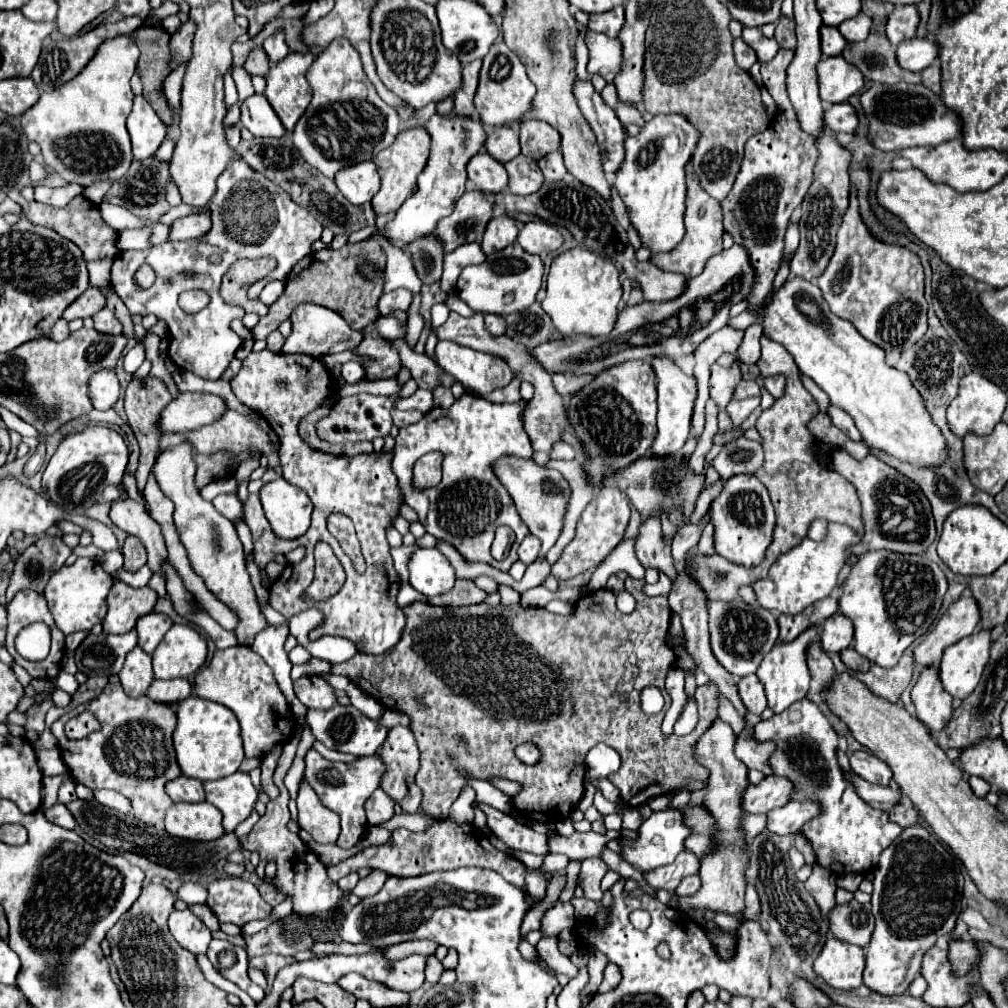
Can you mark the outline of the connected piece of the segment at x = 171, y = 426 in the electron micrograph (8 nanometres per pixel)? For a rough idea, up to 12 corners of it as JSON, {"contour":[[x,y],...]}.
{"contour":[[185,392],[165,406],[157,428],[199,430],[227,408],[219,396]]}

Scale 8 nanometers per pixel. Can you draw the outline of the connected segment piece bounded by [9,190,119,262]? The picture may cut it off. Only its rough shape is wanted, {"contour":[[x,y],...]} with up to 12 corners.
{"contour":[[75,196],[65,208],[21,204],[31,222],[81,248],[87,262],[119,254],[117,232],[93,202]]}

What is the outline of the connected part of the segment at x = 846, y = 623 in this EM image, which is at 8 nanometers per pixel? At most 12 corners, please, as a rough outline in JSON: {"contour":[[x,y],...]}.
{"contour":[[841,612],[823,624],[821,646],[841,652],[853,642],[853,622]]}

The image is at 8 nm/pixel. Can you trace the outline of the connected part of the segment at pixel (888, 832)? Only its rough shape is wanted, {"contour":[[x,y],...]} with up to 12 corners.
{"contour":[[809,698],[759,722],[769,760],[823,812],[817,864],[865,874],[901,834],[845,782],[839,738]]}

